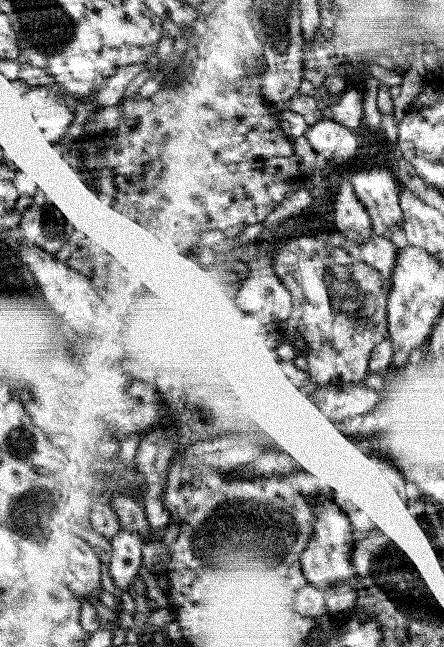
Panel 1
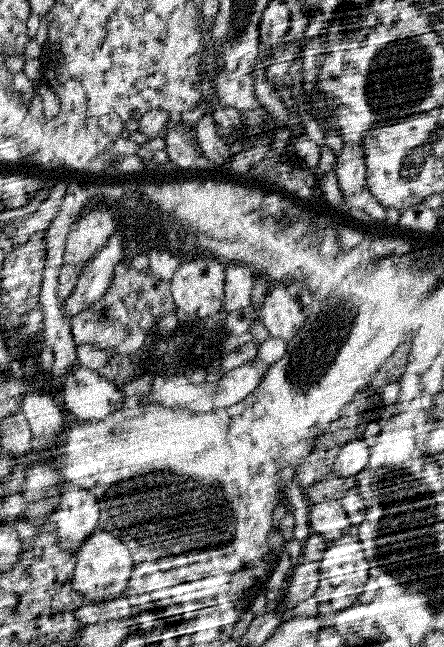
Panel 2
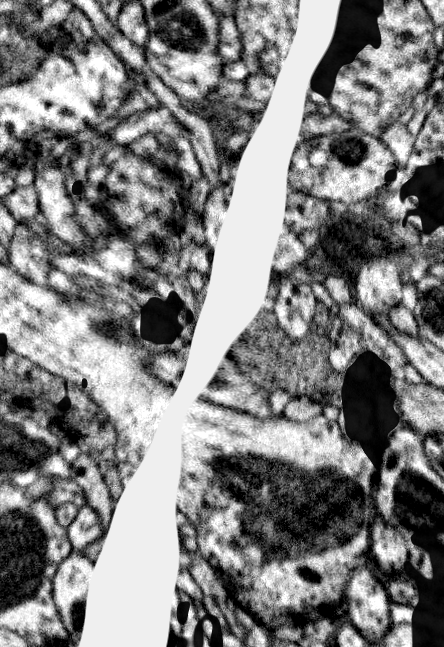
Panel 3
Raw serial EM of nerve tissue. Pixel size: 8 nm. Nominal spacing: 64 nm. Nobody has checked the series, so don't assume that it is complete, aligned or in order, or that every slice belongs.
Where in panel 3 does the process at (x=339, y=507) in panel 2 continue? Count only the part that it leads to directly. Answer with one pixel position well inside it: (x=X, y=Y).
(x=83, y=530)

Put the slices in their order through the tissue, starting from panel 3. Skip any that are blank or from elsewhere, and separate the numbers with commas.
3, 2, 1

